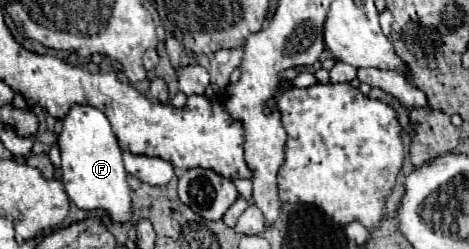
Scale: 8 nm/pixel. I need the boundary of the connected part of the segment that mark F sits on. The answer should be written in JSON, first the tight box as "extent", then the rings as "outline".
{"extent":[58,105,132,223],"outline":[[[76,105],[70,109],[66,119],[62,121],[62,133],[58,137],[58,147],[62,153],[62,183],[68,199],[82,211],[104,211],[112,223],[128,223],[132,221],[132,189],[126,181],[126,169],[122,163],[122,151],[112,133],[112,127],[106,115],[90,105]]]}

